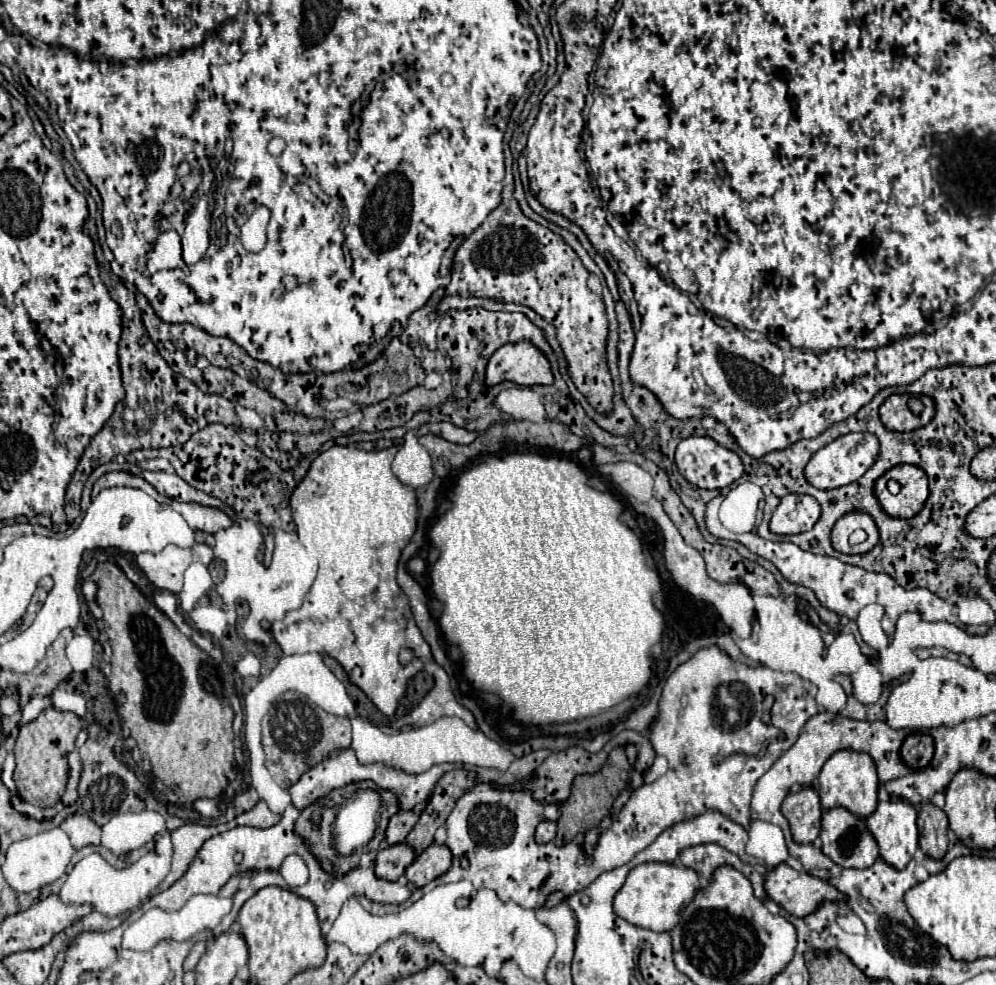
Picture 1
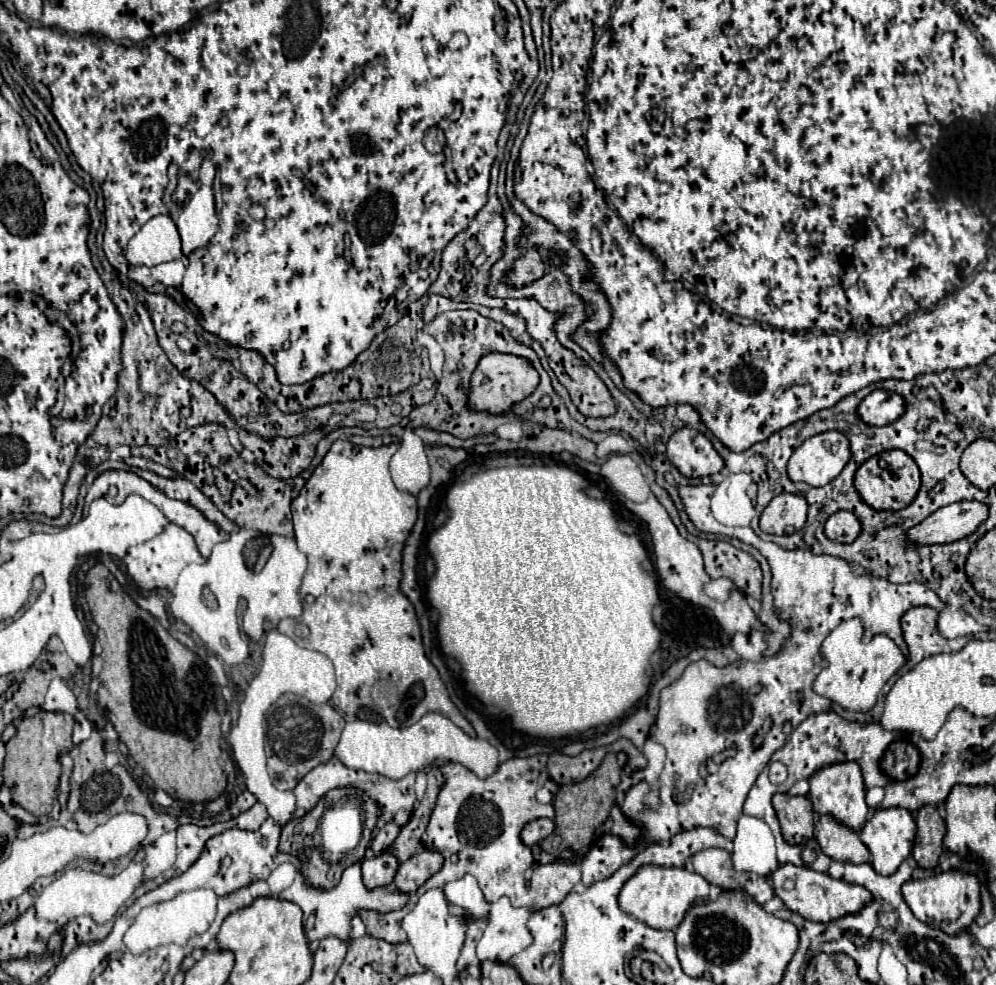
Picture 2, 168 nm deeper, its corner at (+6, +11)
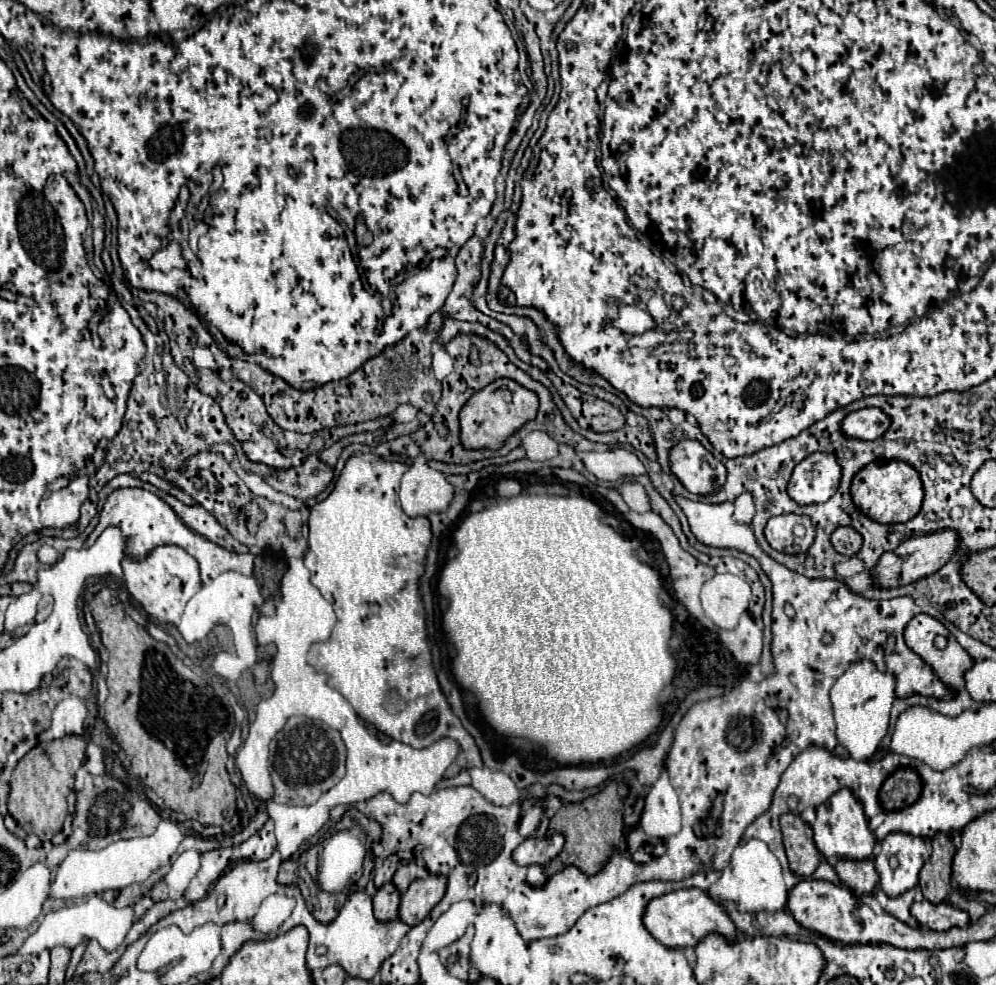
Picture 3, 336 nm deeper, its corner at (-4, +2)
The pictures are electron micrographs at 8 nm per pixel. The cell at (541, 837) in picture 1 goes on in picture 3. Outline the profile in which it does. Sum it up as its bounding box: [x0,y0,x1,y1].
[513,832,563,864]

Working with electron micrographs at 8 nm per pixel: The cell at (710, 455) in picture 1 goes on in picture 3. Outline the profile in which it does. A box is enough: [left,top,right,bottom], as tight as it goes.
[669,440,727,494]

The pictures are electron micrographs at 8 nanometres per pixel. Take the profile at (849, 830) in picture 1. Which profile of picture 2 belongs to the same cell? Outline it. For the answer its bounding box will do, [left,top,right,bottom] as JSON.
[817,817,869,865]

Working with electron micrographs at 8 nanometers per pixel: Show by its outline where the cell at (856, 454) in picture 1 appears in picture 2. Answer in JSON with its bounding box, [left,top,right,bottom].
[787,431,849,487]

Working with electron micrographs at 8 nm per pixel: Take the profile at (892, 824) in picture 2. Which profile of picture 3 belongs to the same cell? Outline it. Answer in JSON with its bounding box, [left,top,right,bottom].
[875,832,931,896]

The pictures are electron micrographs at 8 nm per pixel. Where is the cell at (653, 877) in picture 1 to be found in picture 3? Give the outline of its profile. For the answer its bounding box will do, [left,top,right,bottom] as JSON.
[643,888,737,948]

